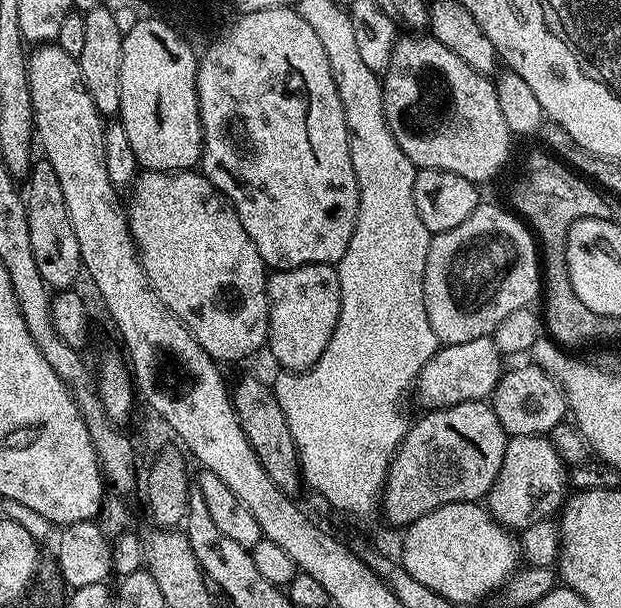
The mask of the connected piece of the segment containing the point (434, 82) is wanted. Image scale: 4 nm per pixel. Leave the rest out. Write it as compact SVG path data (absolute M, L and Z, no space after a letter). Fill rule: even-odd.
M428 37L421 43L418 39L421 38L399 38L390 70L382 84L382 100L392 137L396 137L396 145L404 149L415 168L440 169L485 185L501 173L502 166L510 159L512 136L508 121L504 121L504 113L500 113L497 86L487 76L476 73L472 65L464 65L464 61L460 61L456 53L444 49L440 41Z

